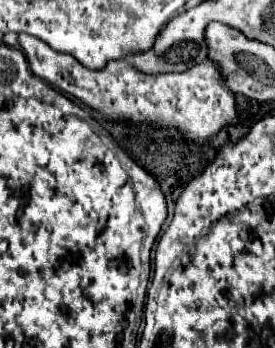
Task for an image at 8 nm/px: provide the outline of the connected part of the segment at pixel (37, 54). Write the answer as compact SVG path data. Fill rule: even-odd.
M19 34L19 44L29 60L31 70L39 78L57 86L61 92L79 98L91 108L109 114L111 118L133 120L137 124L149 122L157 128L175 126L187 136L187 140L195 142L205 142L225 124L237 122L233 92L221 84L219 70L209 60L181 74L171 72L149 76L131 68L125 60L107 62L107 66L101 70L85 68L83 64L75 62L75 58L51 50L43 40L31 38L29 34Z

